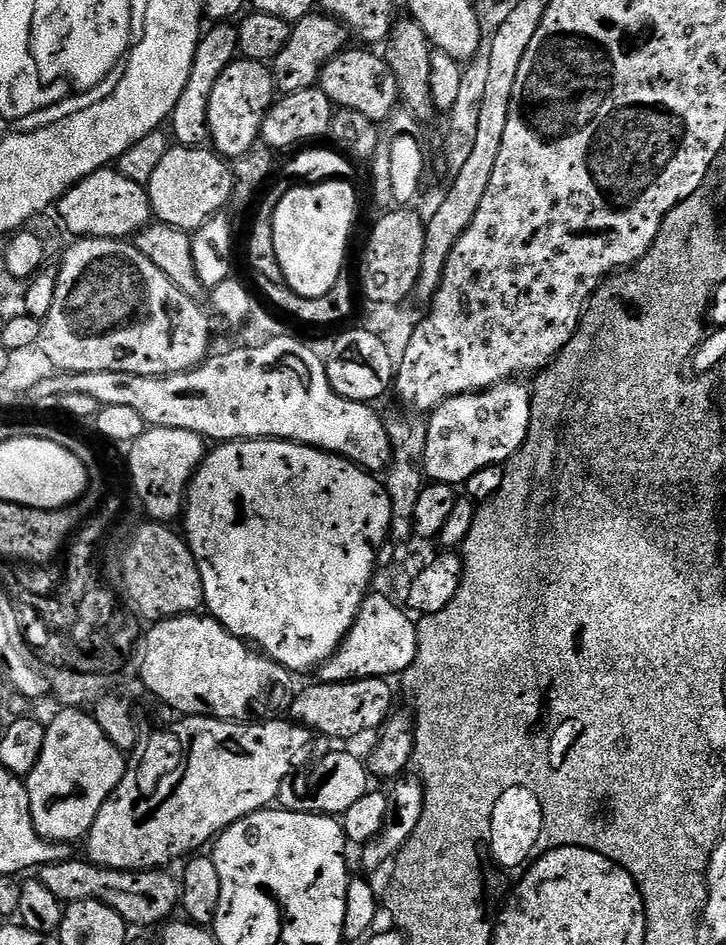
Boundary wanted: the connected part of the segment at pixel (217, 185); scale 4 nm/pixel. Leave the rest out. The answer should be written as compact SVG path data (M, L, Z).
M169 147L166 158L158 162L146 186L153 217L161 224L169 224L191 234L231 205L235 181L232 164L211 147Z

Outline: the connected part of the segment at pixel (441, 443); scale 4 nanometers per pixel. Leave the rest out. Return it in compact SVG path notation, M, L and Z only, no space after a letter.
M505 382L483 392L451 396L432 409L428 421L428 438L424 440L423 471L435 483L463 485L472 474L484 467L505 465L526 442L530 430L532 394L524 382Z

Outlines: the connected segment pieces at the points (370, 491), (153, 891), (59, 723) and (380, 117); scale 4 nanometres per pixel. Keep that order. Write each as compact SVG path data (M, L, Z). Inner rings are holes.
M230 440L217 443L213 448L216 449L213 452L211 449L205 455L204 463L192 475L182 513L182 535L187 540L188 549L194 554L200 571L207 615L213 616L230 634L251 642L262 650L263 655L275 660L281 669L288 671L289 668L292 672L319 669L321 664L336 653L338 646L346 638L378 571L377 552L389 539L391 526L391 502L385 485L373 473L364 471L359 464L353 464L343 456L289 440Z
M73 858L43 865L38 878L54 898L65 905L79 900L97 900L122 914L130 926L136 924L163 925L172 911L177 911L180 902L180 886L175 875L167 876L164 870L147 872L119 872L113 868L99 868L87 859Z
M65 707L46 724L46 746L38 766L26 777L26 802L38 834L53 842L83 841L98 810L122 782L126 756L102 734L95 715L80 708Z
M349 47L339 52L330 62L326 62L318 86L337 109L349 108L358 114L366 114L366 118L383 122L391 118L396 103L398 105L401 103L400 86L396 81L394 70L390 70L383 55L375 56L372 53L375 51L360 48Z

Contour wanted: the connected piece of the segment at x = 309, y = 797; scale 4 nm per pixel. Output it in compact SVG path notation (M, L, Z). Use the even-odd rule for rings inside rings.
M328 752L309 772L299 772L286 777L280 787L278 804L287 812L319 812L322 816L340 818L370 791L369 769L352 752Z

